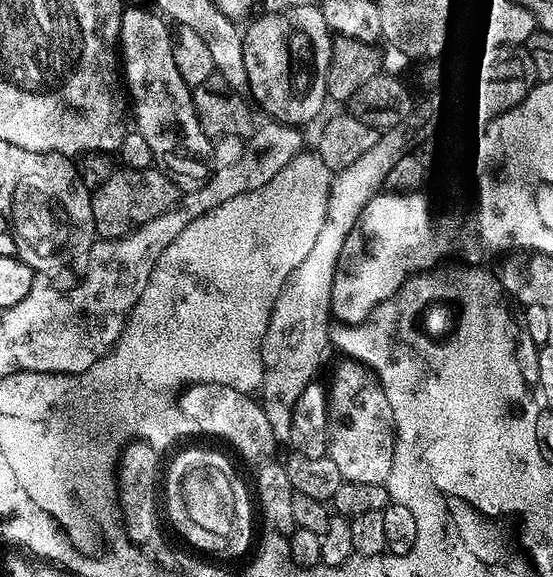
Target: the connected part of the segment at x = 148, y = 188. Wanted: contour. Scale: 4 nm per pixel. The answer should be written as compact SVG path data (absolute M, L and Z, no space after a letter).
M125 167L123 171L113 171L112 176L91 193L94 226L97 237L102 240L116 240L119 236L130 234L138 226L158 218L158 214L166 214L166 210L180 203L180 189L155 167Z

